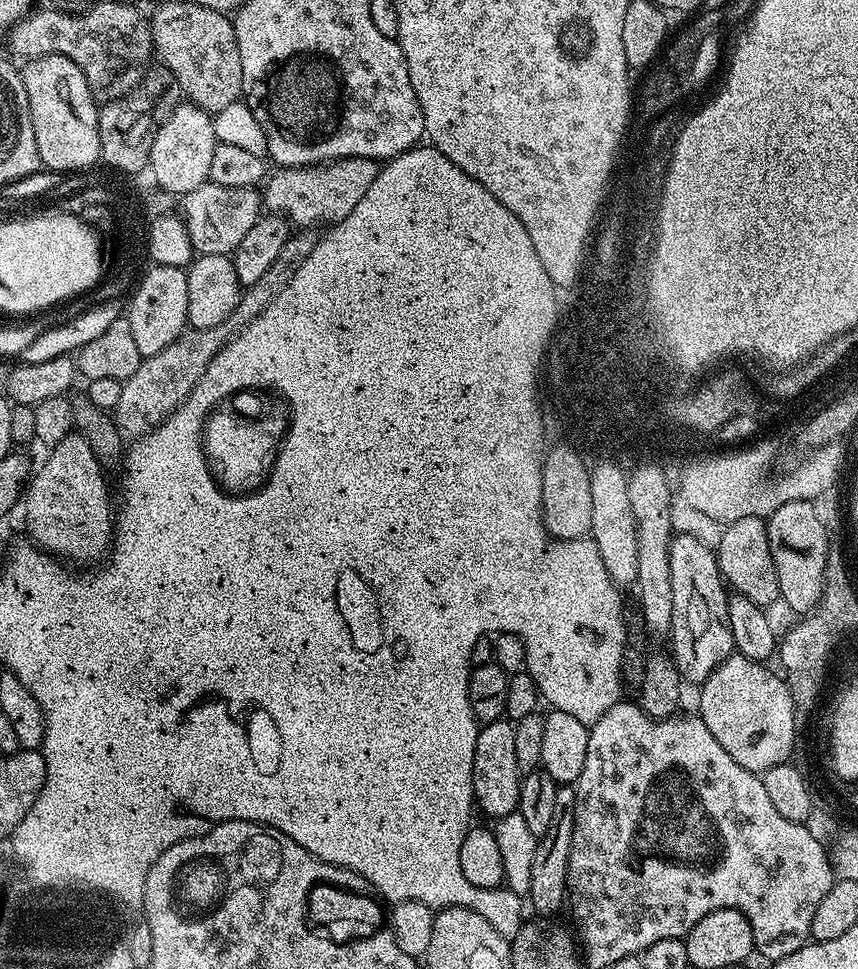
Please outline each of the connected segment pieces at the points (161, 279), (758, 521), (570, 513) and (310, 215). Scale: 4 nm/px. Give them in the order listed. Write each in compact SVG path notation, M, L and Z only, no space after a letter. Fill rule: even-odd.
M162 266L149 267L149 272L140 280L132 301L127 301L126 315L130 322L130 331L134 334L134 343L138 346L141 357L158 354L158 350L166 350L174 338L182 335L188 324L186 310L186 282L188 273L183 268Z
M747 516L723 525L722 540L715 553L727 587L735 595L744 596L759 608L767 609L768 604L780 600L778 570L774 566L774 554L770 554L770 538L765 517Z
M565 442L565 444L556 444L547 449L544 457L544 469L542 470L542 510L544 511L544 529L548 532L549 536L554 540L582 540L585 539L592 531L592 519L590 513L592 513L593 503L592 495L590 495L590 482L592 481L592 474L589 465L584 465L584 460L579 456L581 454L571 443Z
M370 158L329 160L327 164L314 164L310 168L277 167L276 173L273 176L271 173L263 185L262 204L269 213L287 216L300 230L315 229L315 224L331 226L346 218L362 202L380 170L381 165Z

